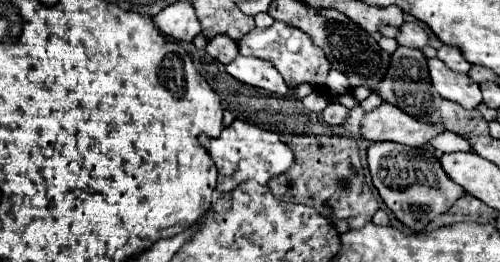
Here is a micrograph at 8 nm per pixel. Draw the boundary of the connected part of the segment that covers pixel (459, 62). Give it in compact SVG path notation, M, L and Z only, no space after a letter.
M442 46L442 48L438 50L438 58L440 58L450 70L456 70L456 72L468 72L468 70L470 70L470 62L466 62L462 50L456 48L456 46Z

